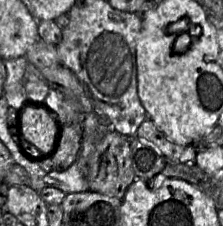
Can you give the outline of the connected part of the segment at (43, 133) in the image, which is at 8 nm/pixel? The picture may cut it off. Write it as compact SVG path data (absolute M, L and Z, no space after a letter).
M27 108L22 116L24 137L42 151L51 151L57 141L54 123L42 109Z

